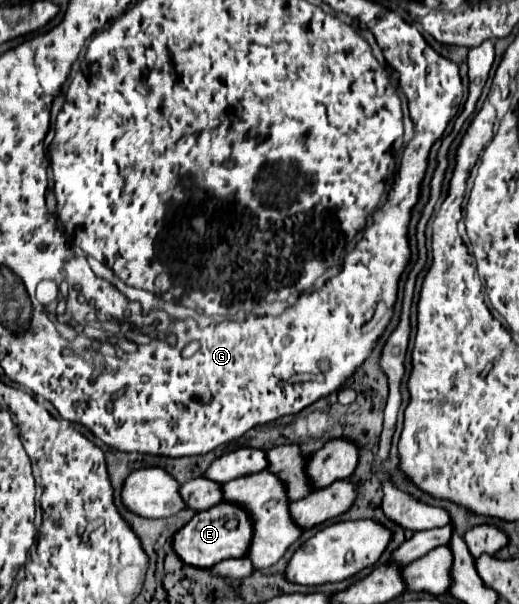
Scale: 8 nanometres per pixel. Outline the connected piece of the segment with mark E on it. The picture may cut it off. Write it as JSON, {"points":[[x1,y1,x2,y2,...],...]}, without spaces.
{"points":[[218,503,206,511,196,513,190,523,186,523,180,531,174,533,174,551,178,557,192,567,206,567,210,569,222,559,242,557,248,551,252,539,252,519,250,515,232,503]]}

